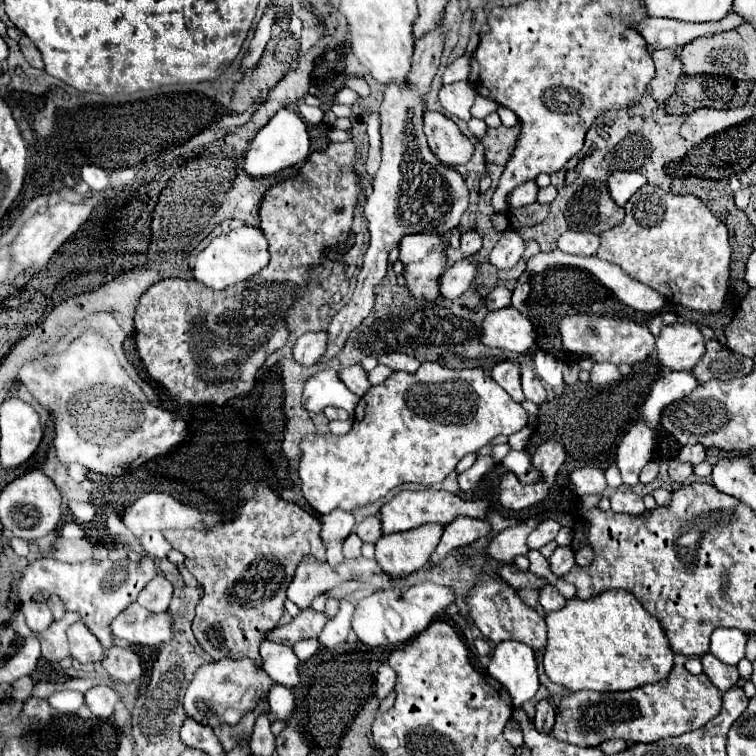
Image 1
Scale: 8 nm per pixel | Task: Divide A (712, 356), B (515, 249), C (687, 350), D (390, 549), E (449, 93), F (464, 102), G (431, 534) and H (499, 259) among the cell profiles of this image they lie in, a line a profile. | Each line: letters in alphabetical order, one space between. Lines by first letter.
A
B H
C
D G
E F

